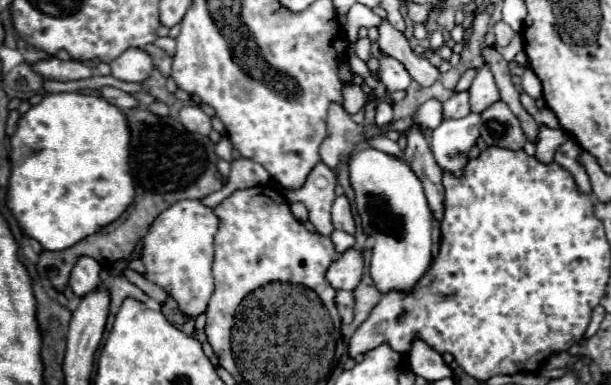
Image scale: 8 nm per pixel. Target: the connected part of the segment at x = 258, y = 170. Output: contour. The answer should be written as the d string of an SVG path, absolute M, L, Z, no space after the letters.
M246 157L232 159L232 163L230 163L230 175L228 175L226 185L220 191L216 191L216 193L206 195L202 199L202 203L206 207L216 207L232 191L244 189L244 187L254 187L254 185L264 185L268 181L270 181L270 175L268 175L268 171L260 163L256 163L252 159L246 159Z

